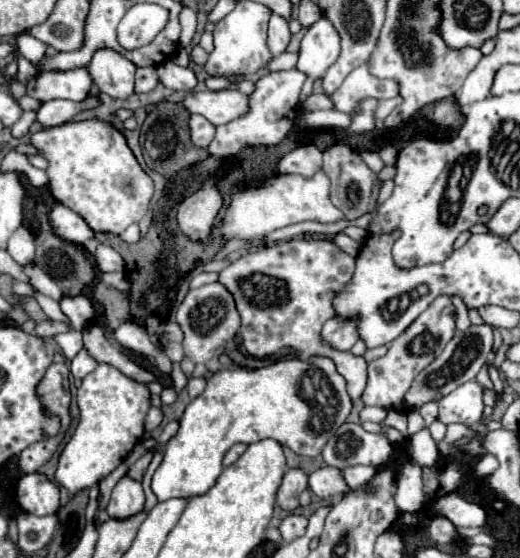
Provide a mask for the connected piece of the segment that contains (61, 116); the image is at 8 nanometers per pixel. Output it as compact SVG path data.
M87 97L81 103L75 101L67 101L67 99L53 99L53 101L45 101L41 105L41 109L37 111L37 123L43 127L55 127L61 123L71 121L75 115L79 115L85 109L97 107L97 99L95 97Z

